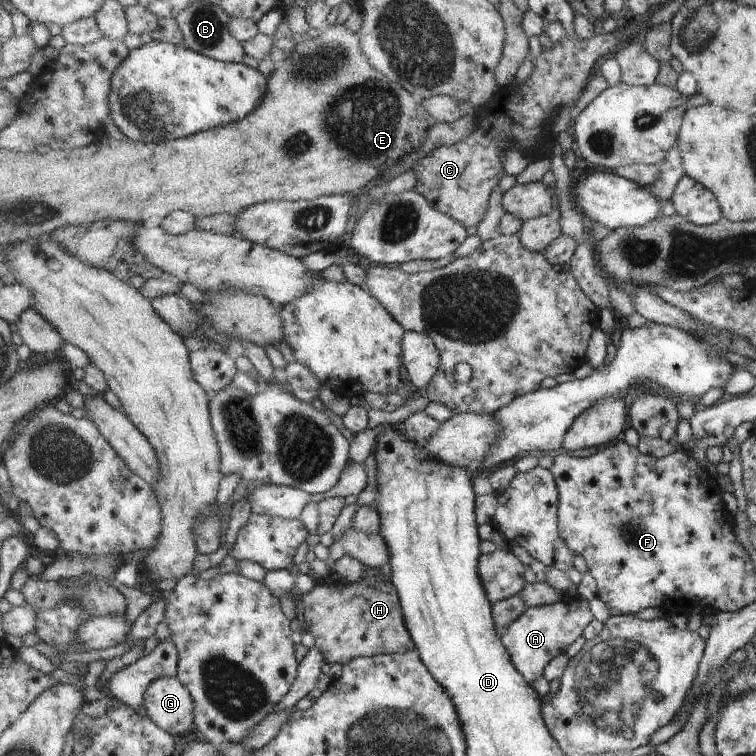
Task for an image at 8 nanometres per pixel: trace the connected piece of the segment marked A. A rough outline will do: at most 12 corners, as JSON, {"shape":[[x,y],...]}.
{"shape":[[579,596],[528,608],[501,635],[529,682],[593,622]]}

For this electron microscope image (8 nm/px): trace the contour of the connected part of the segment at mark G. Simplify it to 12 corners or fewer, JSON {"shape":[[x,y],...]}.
{"shape":[[179,677],[155,680],[147,716],[173,736],[195,726],[194,702]]}

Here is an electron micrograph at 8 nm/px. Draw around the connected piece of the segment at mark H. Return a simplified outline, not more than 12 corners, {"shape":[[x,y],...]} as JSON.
{"shape":[[318,581],[299,600],[327,663],[417,650],[398,590]]}

